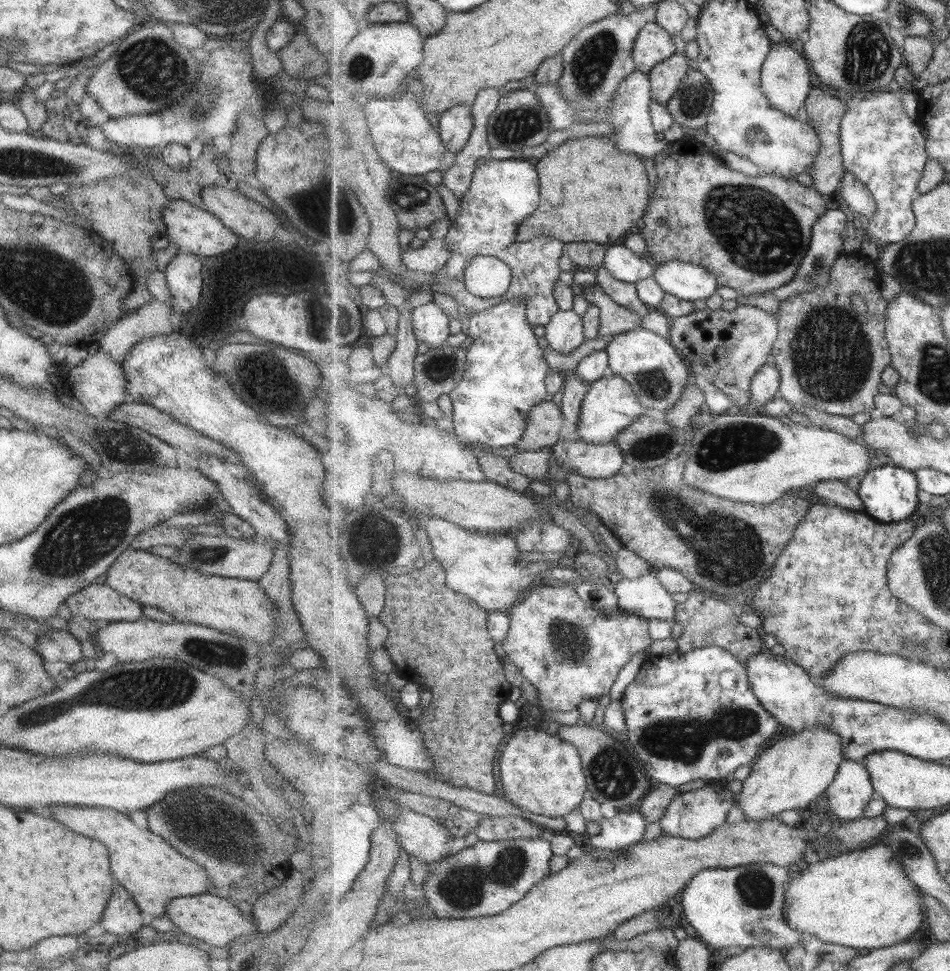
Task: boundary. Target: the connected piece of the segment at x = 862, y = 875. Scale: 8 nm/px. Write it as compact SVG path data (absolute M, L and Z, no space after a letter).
M886 844L846 851L797 870L786 890L786 919L793 930L815 935L828 943L851 948L880 949L908 941L923 924L921 890L906 873L904 864Z

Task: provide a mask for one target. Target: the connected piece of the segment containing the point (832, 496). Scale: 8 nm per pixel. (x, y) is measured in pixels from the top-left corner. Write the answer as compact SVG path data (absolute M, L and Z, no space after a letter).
M841 479L819 482L811 490L832 505L838 505L853 512L866 513L861 496L857 491L850 490L846 482Z

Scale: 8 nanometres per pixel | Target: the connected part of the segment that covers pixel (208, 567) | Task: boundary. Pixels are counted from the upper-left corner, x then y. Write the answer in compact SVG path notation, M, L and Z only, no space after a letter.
M195 533L191 538L183 540L181 546L175 548L177 556L168 560L181 568L196 570L201 574L257 581L269 568L273 549L273 546L261 546L251 539L233 539L226 535L210 536Z

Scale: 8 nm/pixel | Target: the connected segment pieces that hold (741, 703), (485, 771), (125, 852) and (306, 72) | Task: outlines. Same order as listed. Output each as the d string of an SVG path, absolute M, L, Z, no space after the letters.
M708 646L688 653L675 650L666 657L649 657L642 671L637 675L635 682L632 682L627 687L622 703L626 712L625 725L628 730L628 740L634 748L634 752L641 758L641 761L643 760L645 770L647 770L651 778L654 778L659 783L674 787L693 782L693 780L730 779L739 766L752 766L759 755L767 749L769 738L773 738L779 732L780 722L768 710L765 710L753 690L746 664L742 663L736 655L720 646Z
M433 560L429 565L423 565L422 568L413 569L411 572L401 575L388 574L383 586L387 588L385 594L385 608L382 610L379 618L382 624L389 629L390 633L386 640L385 648L388 650L391 660L395 663L396 672L407 680L407 682L417 683L419 685L429 686L433 691L433 702L422 709L421 715L415 720L418 729L424 734L424 741L432 752L434 758L433 769L429 771L429 776L435 778L441 783L449 783L463 789L471 789L482 792L487 795L494 795L497 790L497 782L495 782L495 772L493 772L493 762L497 758L497 750L505 738L505 730L503 730L504 720L500 717L500 706L509 700L511 696L511 687L513 687L508 678L504 666L502 665L501 658L495 652L495 642L492 634L489 631L489 614L485 607L482 607L476 600L470 596L455 592L451 590L446 583L446 570L441 566L438 560Z
M64 804L49 806L48 814L73 834L99 840L107 848L111 874L116 884L121 885L131 895L137 908L145 914L163 916L166 904L172 898L206 892L208 876L203 868L177 854L177 850L173 850L149 830L139 830L125 814L105 808Z
M300 28L289 44L277 51L277 56L289 76L315 76L322 80L327 74L327 60Z

